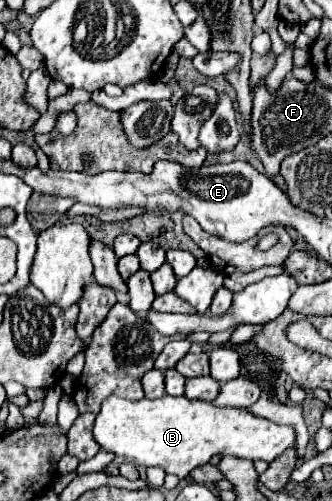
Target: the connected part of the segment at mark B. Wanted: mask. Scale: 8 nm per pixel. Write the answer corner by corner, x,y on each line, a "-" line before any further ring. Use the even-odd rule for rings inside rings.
110,396
102,402
102,408
94,422
94,438
104,448
114,452
116,456
128,458
128,462
138,466
160,466
166,474
174,474
178,478
186,478
190,470
204,466
212,460
212,456
236,456
248,460
276,460
286,448
296,442
296,434
290,426
278,426
266,418
254,416
248,410
240,408
218,408
206,400
188,400
186,396
162,396
158,400
124,400
118,396

